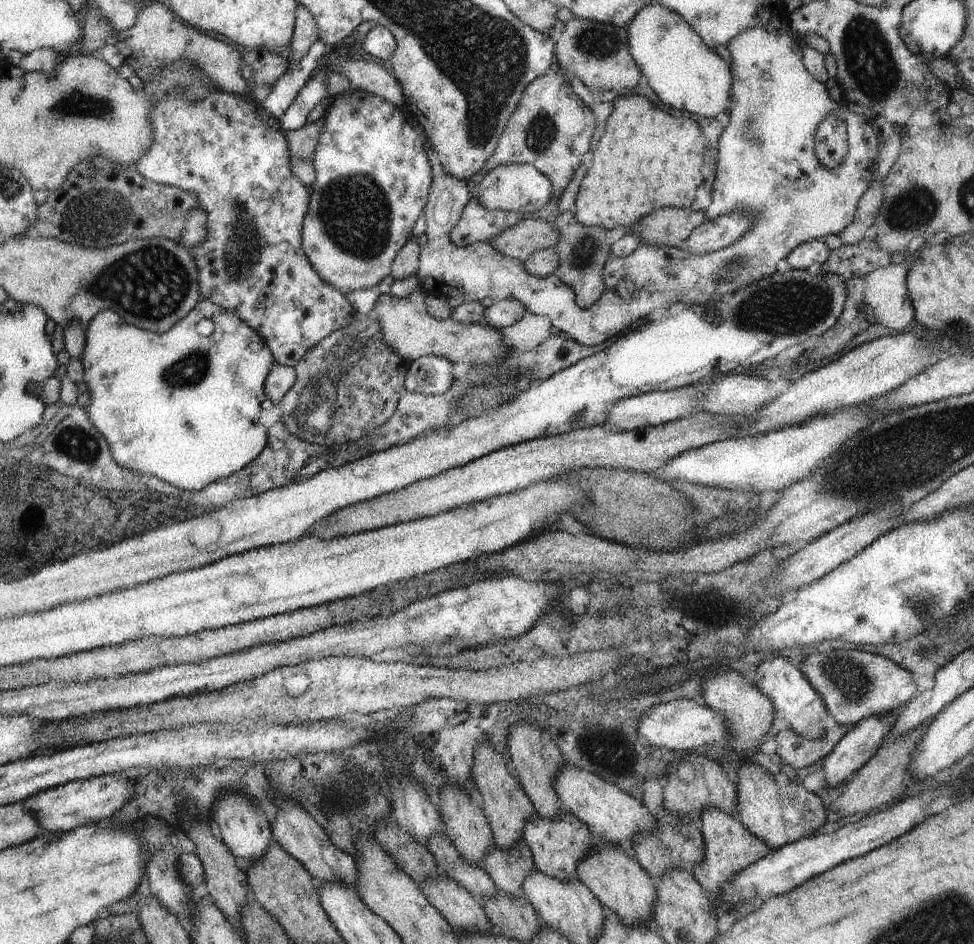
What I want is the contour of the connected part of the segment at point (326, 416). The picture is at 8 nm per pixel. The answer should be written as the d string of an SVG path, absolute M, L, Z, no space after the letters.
M357 316L348 326L330 333L298 361L293 368L297 374L294 386L276 404L282 410L281 421L302 440L327 447L358 440L366 432L382 426L394 414L409 365L384 342L379 322L374 316Z

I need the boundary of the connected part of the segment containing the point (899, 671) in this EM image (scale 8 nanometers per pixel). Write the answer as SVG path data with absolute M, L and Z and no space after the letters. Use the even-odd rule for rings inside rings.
M839 648L823 653L813 650L799 669L822 697L836 722L847 727L869 716L892 714L914 698L917 689L909 670L885 656L857 649Z

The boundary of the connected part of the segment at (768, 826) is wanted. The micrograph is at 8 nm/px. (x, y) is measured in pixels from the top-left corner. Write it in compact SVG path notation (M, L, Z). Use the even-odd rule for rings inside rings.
M748 759L737 763L736 767L736 810L739 821L770 849L775 850L792 844L824 826L827 818L825 803L818 795L806 790L802 784L792 781L784 786L779 785L761 764L752 763Z

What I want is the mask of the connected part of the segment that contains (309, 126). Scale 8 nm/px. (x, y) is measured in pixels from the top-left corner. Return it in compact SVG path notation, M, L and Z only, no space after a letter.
M322 118L315 123L307 122L299 130L285 131L292 158L296 157L307 161L314 160L314 153L323 126L324 119Z

